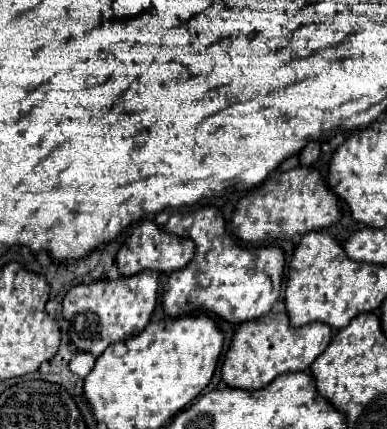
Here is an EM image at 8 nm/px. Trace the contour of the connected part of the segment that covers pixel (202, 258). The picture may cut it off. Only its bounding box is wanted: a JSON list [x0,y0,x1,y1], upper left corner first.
[163,206,285,324]

